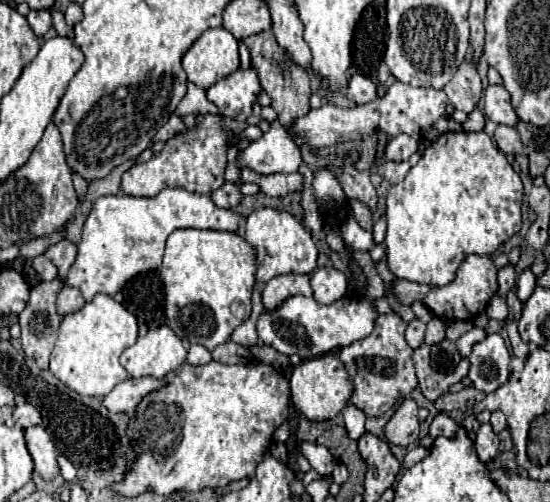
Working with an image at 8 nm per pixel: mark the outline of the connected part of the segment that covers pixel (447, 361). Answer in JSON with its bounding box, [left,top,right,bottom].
[431,340,461,374]

